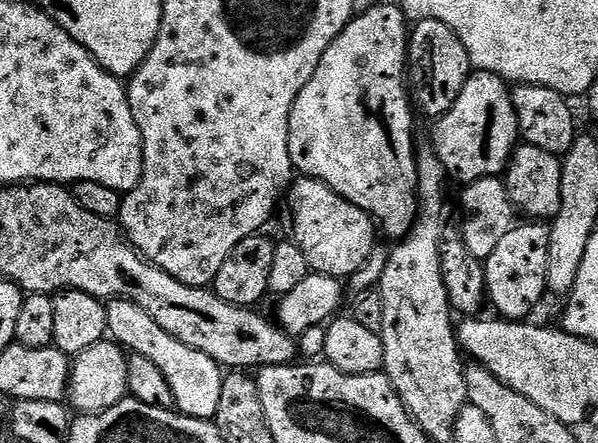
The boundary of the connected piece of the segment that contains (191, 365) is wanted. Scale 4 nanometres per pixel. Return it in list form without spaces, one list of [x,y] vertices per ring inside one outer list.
[[[108,300],[107,336],[114,340],[120,348],[128,353],[149,358],[165,374],[169,382],[169,390],[173,392],[175,408],[185,416],[192,416],[198,420],[211,420],[217,414],[217,405],[221,402],[221,386],[225,375],[224,369],[209,354],[201,354],[201,350],[193,350],[185,346],[185,342],[177,342],[141,306],[132,300]]]

